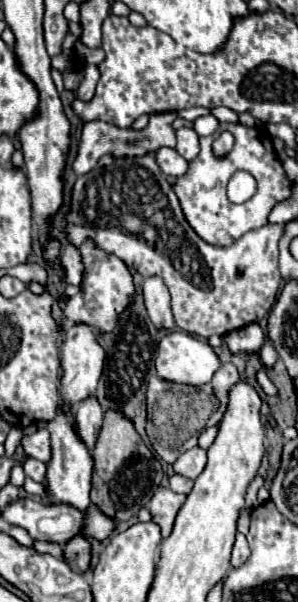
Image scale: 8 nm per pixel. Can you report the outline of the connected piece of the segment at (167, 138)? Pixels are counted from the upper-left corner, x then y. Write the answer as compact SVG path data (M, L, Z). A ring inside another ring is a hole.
M173 111L153 113L149 119L149 125L145 129L133 129L133 127L121 129L121 127L109 125L105 121L85 123L79 151L77 151L77 159L73 163L73 171L77 175L89 173L97 165L101 155L111 155L115 159L119 159L119 157L143 157L143 155L155 155L157 149L161 149L161 147L175 147L175 131L171 127L171 123L175 119L177 119L177 113L173 113Z

